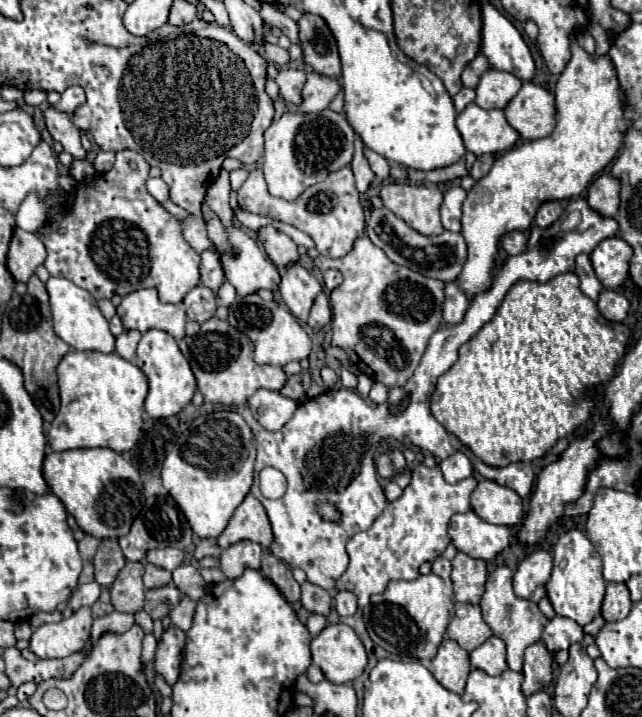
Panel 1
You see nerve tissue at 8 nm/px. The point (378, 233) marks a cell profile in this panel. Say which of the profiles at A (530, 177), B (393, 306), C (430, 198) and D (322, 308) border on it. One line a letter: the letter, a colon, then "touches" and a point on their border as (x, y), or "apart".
A: touches (466, 252)
B: touches (398, 263)
C: touches (410, 225)
D: apart

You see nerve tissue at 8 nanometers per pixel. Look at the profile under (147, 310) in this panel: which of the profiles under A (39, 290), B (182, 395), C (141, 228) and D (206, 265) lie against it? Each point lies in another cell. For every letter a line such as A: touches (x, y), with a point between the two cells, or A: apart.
A: apart
B: touches (163, 331)
C: touches (156, 294)
D: apart

